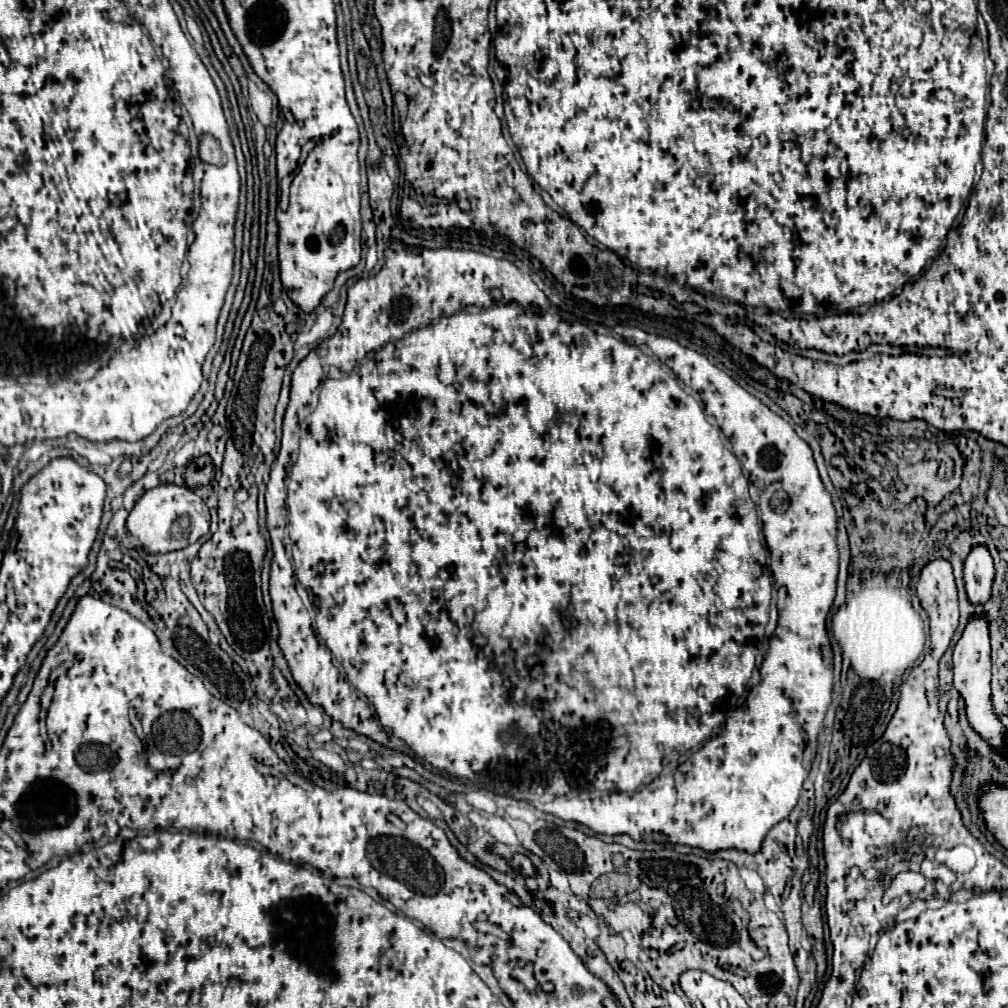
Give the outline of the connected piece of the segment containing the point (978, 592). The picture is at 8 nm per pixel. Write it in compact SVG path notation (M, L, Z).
M986 545L972 547L964 561L964 583L968 599L974 605L982 605L990 599L990 589L994 581L994 563Z

